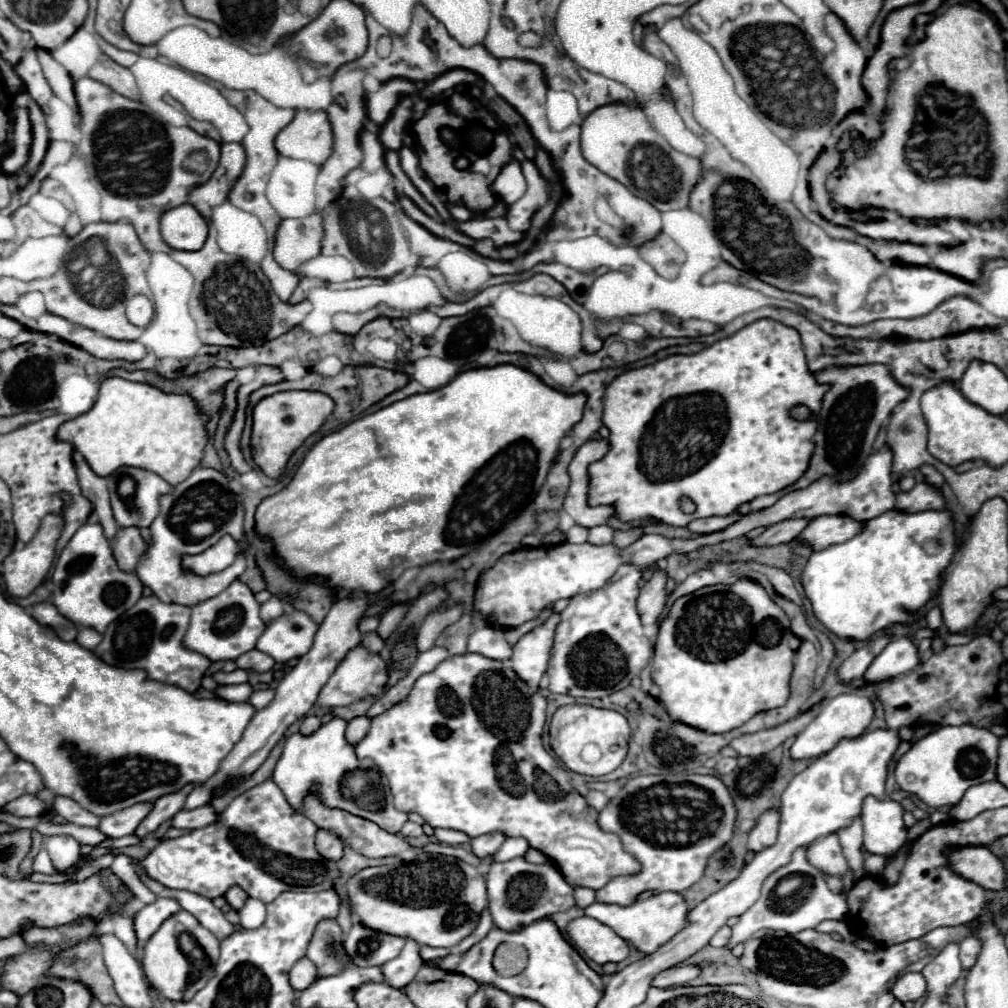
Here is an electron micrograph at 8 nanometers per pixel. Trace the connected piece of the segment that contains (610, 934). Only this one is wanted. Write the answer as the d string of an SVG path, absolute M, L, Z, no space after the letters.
M589 916L571 920L567 924L567 936L577 952L597 964L621 962L629 956L629 944L611 928Z

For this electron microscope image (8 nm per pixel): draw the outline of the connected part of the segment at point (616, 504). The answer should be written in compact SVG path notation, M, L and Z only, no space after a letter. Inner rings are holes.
M757 320L745 328L741 328L737 334L733 334L731 338L719 340L713 346L703 348L697 354L691 356L669 356L653 366L647 368L639 368L639 370L631 370L621 374L619 378L615 378L615 382L607 388L605 394L605 410L603 410L603 424L609 428L609 440L607 444L611 446L609 452L589 464L589 504L591 506L611 506L615 510L615 516L621 522L645 522L649 518L659 520L661 524L669 524L669 526L687 526L691 520L697 518L707 518L707 516L731 516L731 512L737 512L741 504L755 500L757 496L765 496L765 494L775 494L779 490L783 490L785 486L791 486L799 480L799 476L803 476L803 472L807 470L811 452L813 452L813 434L817 430L817 422L815 420L797 420L791 414L793 406L807 406L813 412L819 412L821 408L821 398L827 392L827 386L821 386L815 382L815 376L809 372L807 364L805 364L805 354L801 348L801 340L797 330L787 328L775 320ZM681 496L687 496L693 500L693 504L697 506L695 512L685 514L681 510Z

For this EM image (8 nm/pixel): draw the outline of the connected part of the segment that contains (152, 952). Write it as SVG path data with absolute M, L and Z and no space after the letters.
M181 910L177 914L173 914L171 918L167 918L161 928L147 940L145 948L143 948L143 972L147 978L147 984L165 1000L171 1002L179 1002L185 998L185 988L187 988L187 980L189 980L189 972L191 972L191 964L187 960L187 956L179 950L179 934L181 932L189 932L195 940L207 940L207 944L211 944L211 976L215 976L215 966L219 960L219 940L215 938L213 932L209 932L207 928L201 926L201 922L191 916L189 912Z

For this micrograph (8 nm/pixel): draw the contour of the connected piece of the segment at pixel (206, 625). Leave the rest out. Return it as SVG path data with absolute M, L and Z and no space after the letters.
M235 580L215 598L209 598L191 608L191 622L183 638L183 646L207 656L211 662L237 660L241 654L255 648L263 630L265 622L259 618L259 602L253 598L253 592L243 582Z

